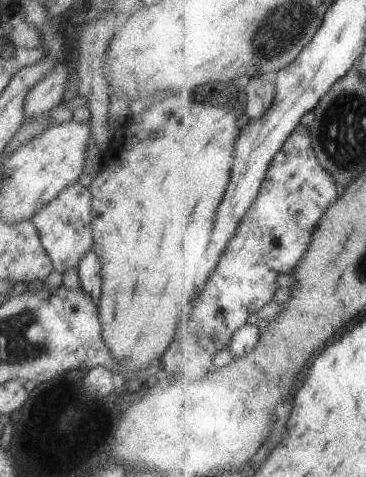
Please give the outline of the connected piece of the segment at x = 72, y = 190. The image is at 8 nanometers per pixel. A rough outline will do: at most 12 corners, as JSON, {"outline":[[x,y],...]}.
{"outline":[[78,181],[33,213],[58,273],[91,250],[91,193]]}

